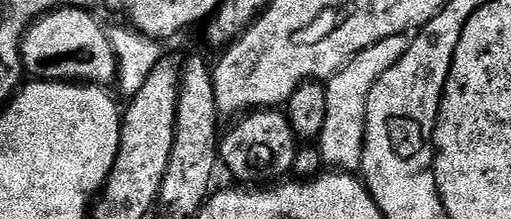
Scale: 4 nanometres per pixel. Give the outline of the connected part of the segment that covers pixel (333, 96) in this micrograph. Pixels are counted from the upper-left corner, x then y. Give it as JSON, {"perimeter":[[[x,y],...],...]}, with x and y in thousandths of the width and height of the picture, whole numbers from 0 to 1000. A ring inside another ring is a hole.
{"perimeter":[[[796,160],[771,174],[748,174],[748,192],[732,192],[716,228],[689,260],[669,320],[650,342],[638,384],[638,557],[630,571],[630,612],[622,644],[632,744],[659,785],[697,795],[712,744],[712,543],[716,484],[724,447],[724,411],[732,411],[732,374],[787,265],[798,224]]]}

